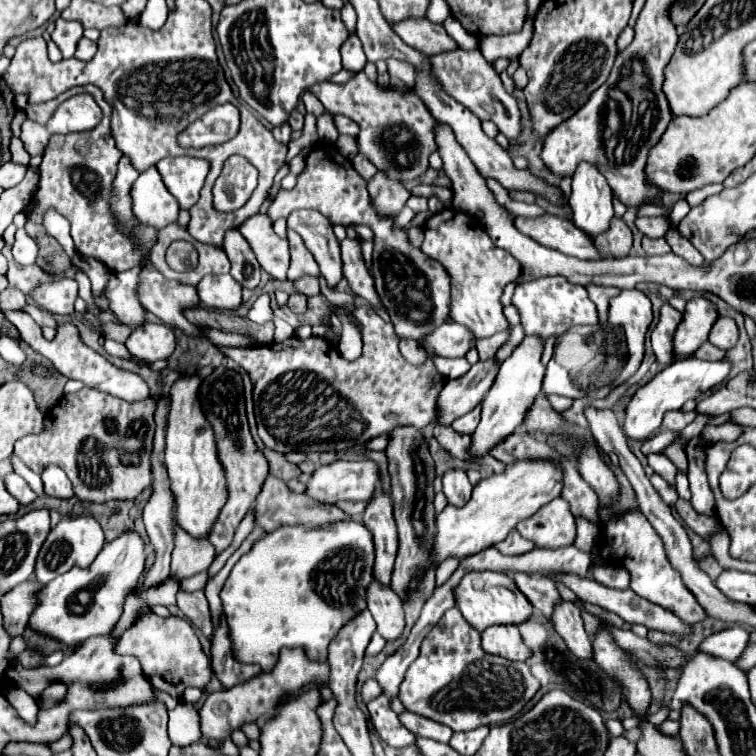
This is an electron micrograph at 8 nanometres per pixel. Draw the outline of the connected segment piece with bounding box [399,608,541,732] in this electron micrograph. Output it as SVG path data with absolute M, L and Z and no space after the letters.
M449 608L439 620L439 624L425 636L419 658L409 666L401 682L399 698L409 712L441 722L449 726L453 732L469 732L479 726L509 722L537 694L539 686L541 686L539 680L529 672L529 666L525 662L511 662L511 660L487 654L481 648L481 634L463 620L457 608Z

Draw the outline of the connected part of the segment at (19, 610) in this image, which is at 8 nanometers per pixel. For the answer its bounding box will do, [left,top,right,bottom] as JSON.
[1,580,43,636]

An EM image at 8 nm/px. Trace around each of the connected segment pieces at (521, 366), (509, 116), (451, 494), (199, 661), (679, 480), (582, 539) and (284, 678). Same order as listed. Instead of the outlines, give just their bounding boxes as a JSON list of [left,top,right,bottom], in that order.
[[471,336,545,456],[429,48,521,140],[443,468,471,506],[117,614,211,700],[676,470,691,500],[574,518,600,551],[199,648,329,748]]

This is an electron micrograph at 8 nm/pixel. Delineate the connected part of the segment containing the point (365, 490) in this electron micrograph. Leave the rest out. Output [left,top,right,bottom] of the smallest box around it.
[307,460,381,504]

